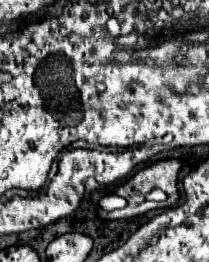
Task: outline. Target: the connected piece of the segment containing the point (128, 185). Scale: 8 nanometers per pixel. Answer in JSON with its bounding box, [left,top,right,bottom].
[98,160,180,220]

